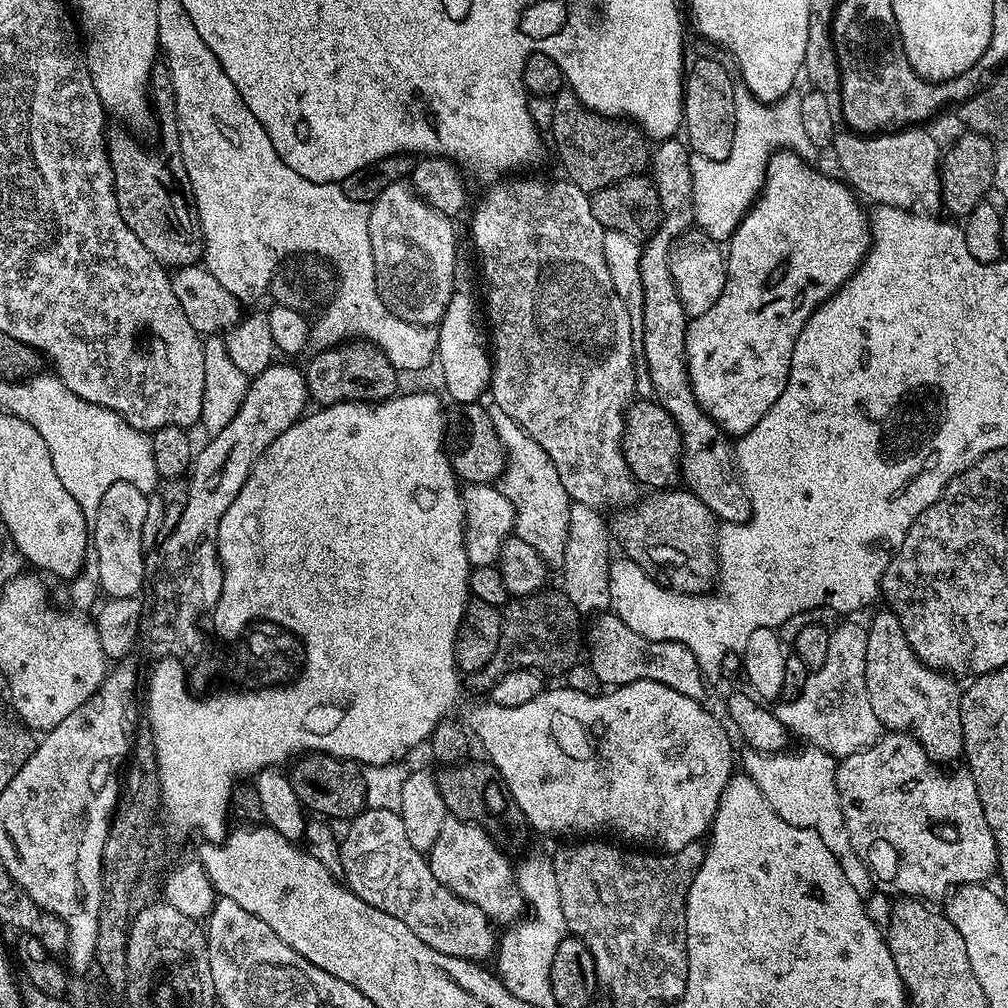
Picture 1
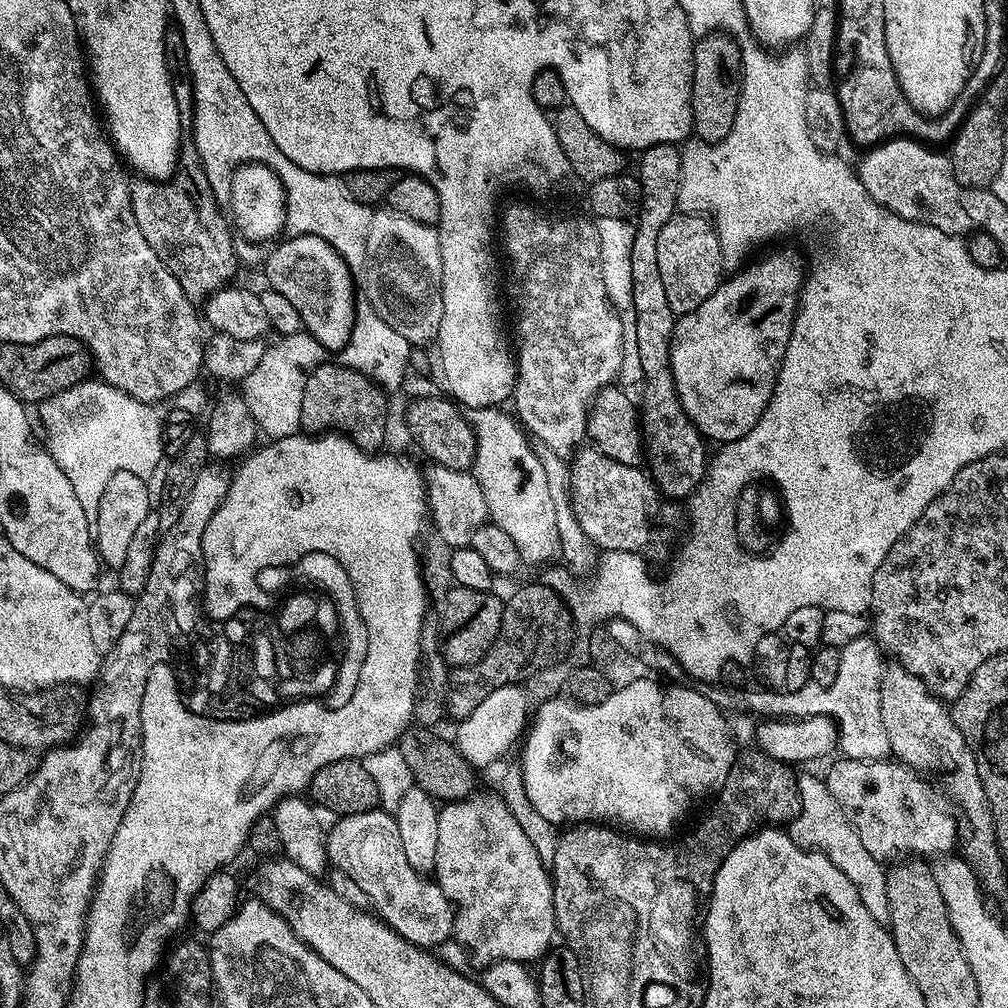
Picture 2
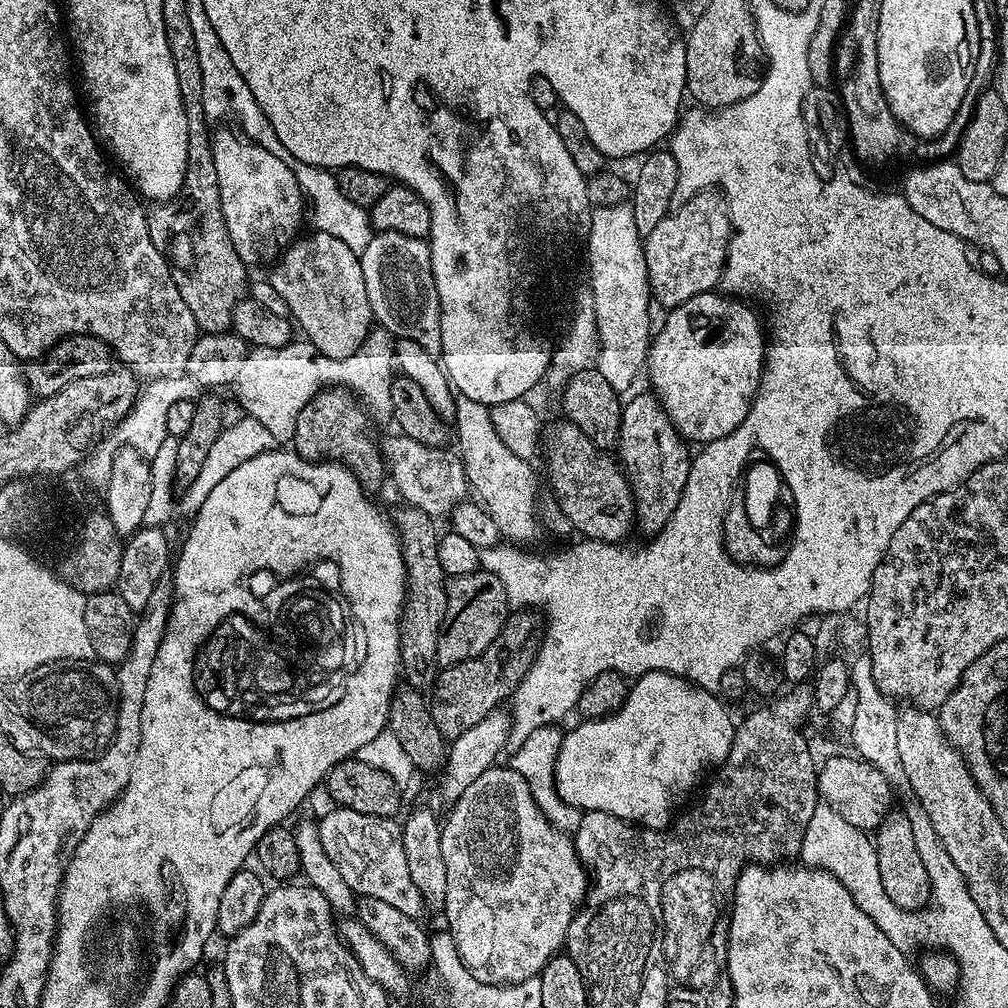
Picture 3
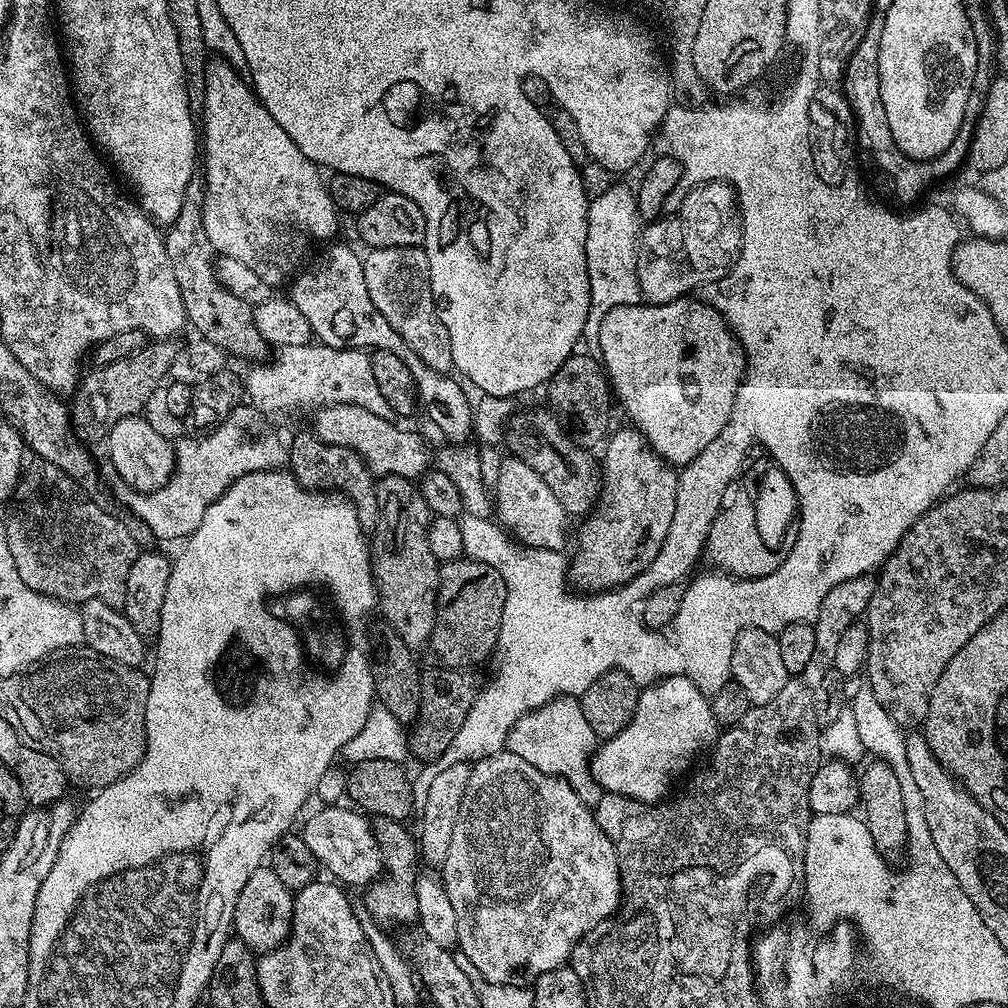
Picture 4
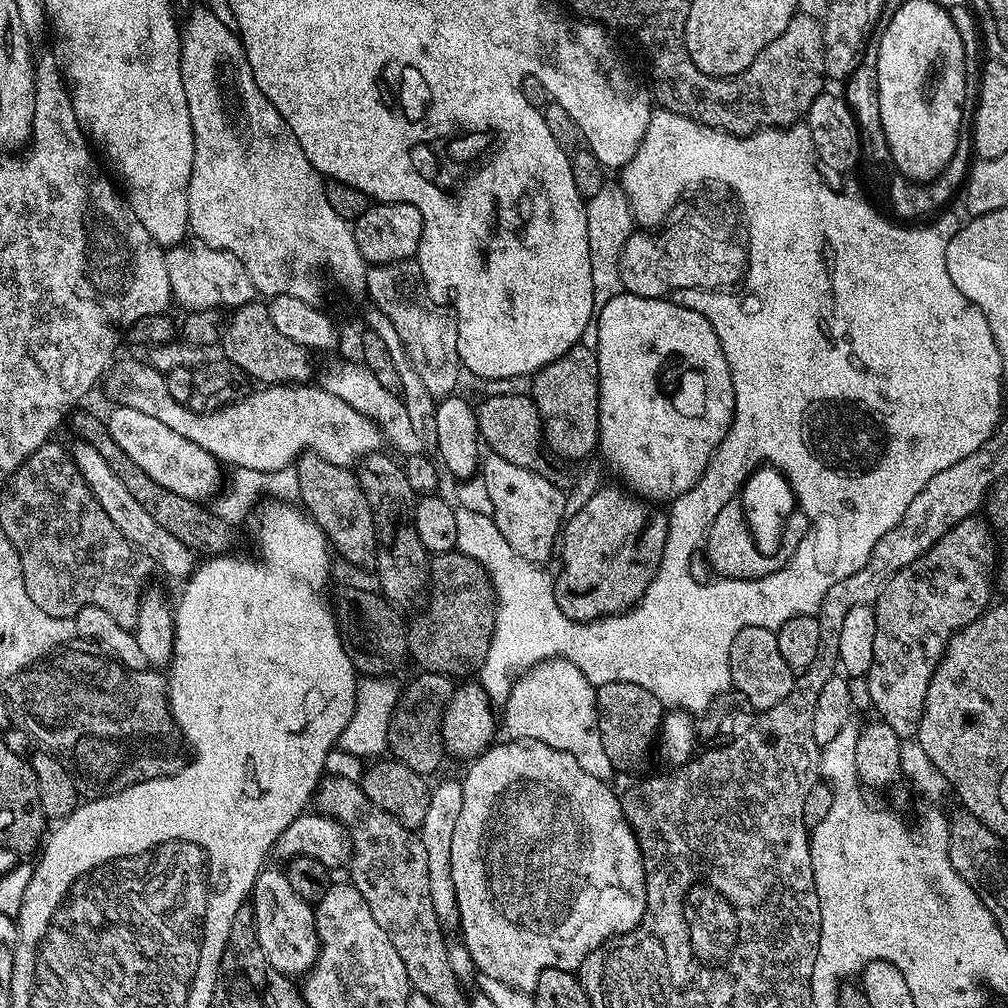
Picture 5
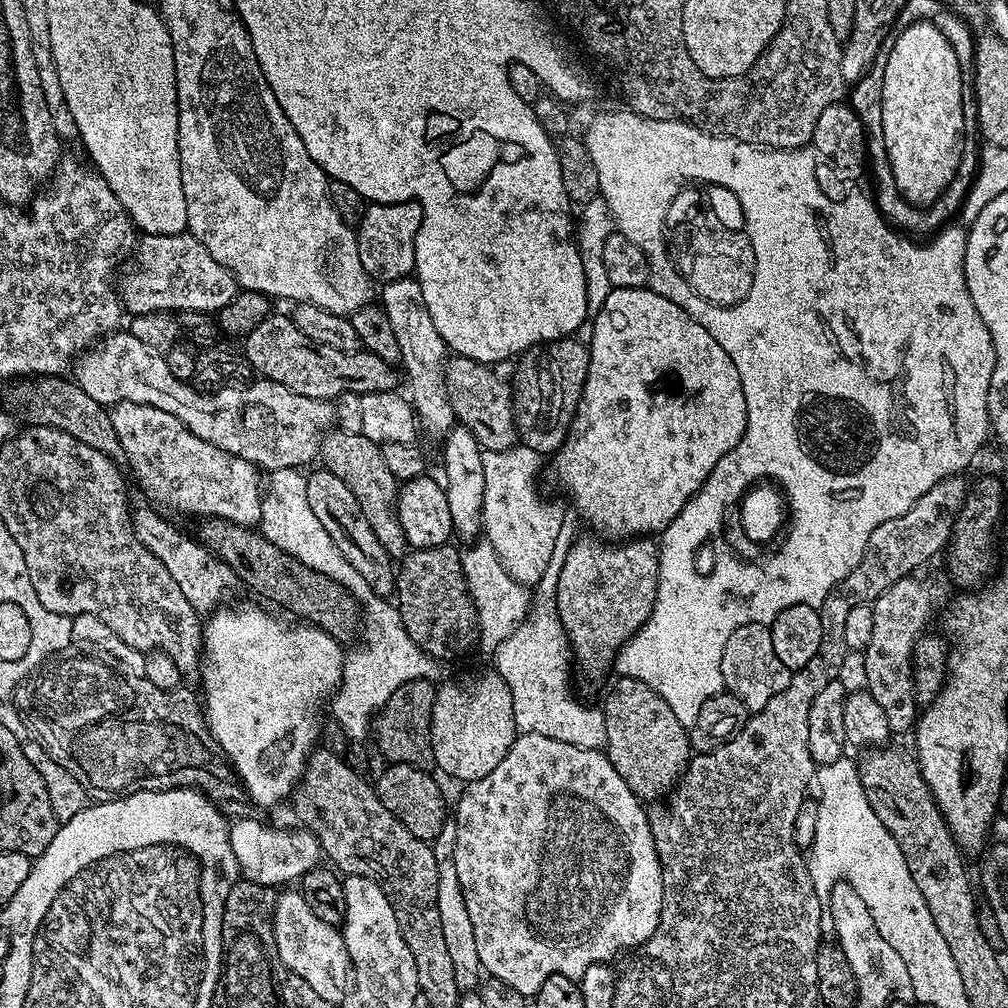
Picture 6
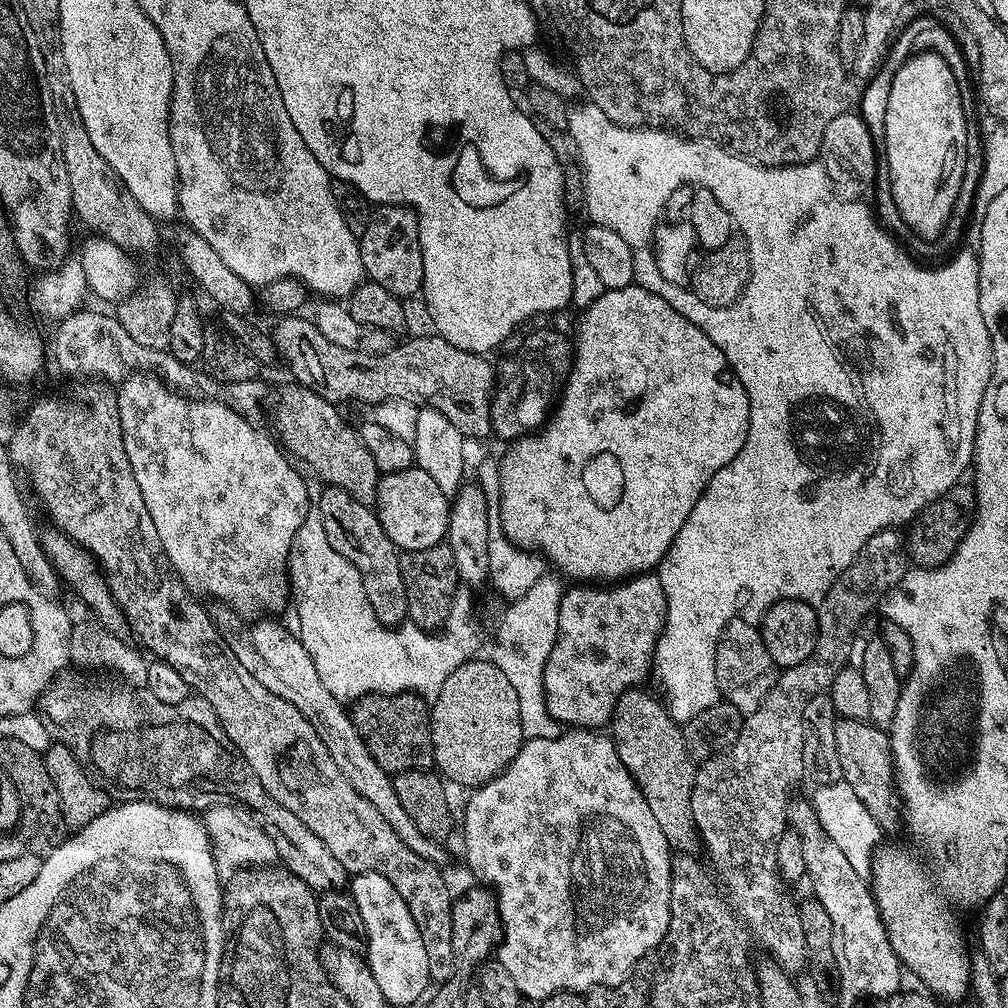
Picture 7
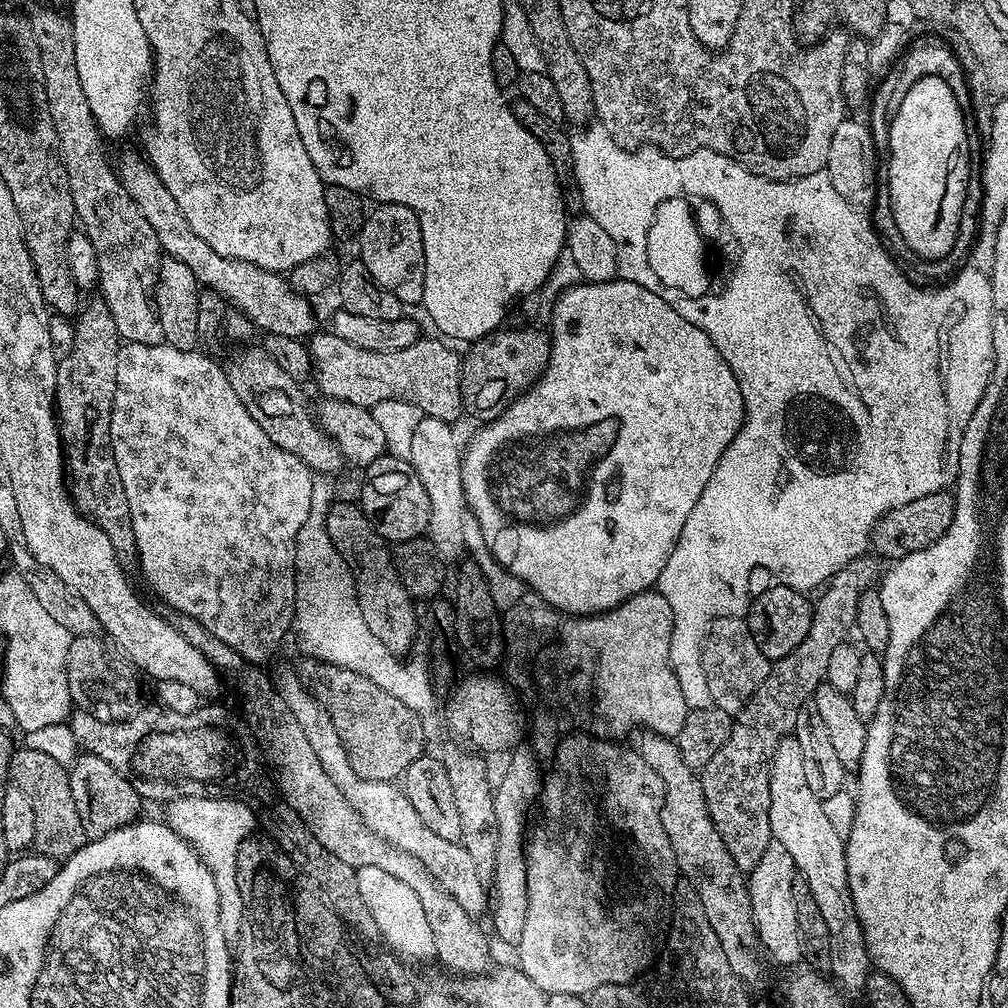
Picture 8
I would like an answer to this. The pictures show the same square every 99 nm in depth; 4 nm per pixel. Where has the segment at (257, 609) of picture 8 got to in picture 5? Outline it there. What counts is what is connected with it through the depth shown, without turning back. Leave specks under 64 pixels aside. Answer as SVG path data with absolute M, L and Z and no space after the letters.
M123 406L113 407L113 412L106 416L108 432L130 454L137 466L142 466L158 486L172 488L174 494L182 494L182 498L190 498L201 502L215 497L220 486L220 471L222 465L215 460L209 452L202 450L190 438L182 438L166 422L158 422L158 418L150 418L150 414L142 414L142 410L125 408Z

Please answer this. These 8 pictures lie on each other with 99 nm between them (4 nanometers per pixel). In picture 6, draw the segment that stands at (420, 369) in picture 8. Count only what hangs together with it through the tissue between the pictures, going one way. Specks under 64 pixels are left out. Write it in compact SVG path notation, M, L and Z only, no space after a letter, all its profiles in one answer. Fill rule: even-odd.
M270 314L254 330L250 330L243 337L244 350L242 356L252 369L253 373L259 374L265 380L273 380L286 390L294 390L294 394L302 394L306 398L318 398L319 400L335 401L335 396L344 396L347 392L363 394L366 392L390 392L397 387L396 368L387 364L378 354L367 350L359 352L343 352L334 350L334 346L322 346L322 342L314 342L314 338L306 338L298 326L294 326L291 315L276 316ZM453 355L445 364L444 377L452 412L458 423L474 434L481 448L486 451L504 451L518 444L511 383L499 379L492 366L458 355Z

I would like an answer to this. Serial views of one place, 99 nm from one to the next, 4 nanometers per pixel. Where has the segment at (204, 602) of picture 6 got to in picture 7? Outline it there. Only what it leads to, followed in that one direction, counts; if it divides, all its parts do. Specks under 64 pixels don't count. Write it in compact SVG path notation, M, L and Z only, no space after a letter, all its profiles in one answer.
M268 616L259 617L247 623L250 625L246 629L223 625L220 634L230 646L230 650L234 651L238 662L242 663L242 666L254 675L254 678L265 686L266 690L290 702L310 722L310 726L317 731L318 738L325 743L330 758L337 763L338 770L346 774L346 782L350 782L350 786L354 786L354 790L358 790L358 794L362 794L362 798L366 798L366 802L370 802L370 806L374 806L374 810L378 810L378 814L382 814L382 818L386 818L386 822L394 826L402 842L406 842L410 850L414 850L416 854L426 858L430 863L444 866L448 856L440 849L443 847L429 836L423 836L418 826L414 826L410 814L402 810L402 802L398 802L398 794L392 785L393 777L385 768L378 766L378 762L374 762L365 740L358 734L351 713L345 705L334 698L330 690L322 685L314 662L306 653L299 637L295 633L290 634L274 620L277 619Z

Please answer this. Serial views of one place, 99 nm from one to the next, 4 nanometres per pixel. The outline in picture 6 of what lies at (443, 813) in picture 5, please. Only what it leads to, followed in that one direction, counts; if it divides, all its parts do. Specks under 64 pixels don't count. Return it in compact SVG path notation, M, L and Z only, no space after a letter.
M445 819L442 830L438 830L435 840L431 841L434 850L434 862L438 862L438 910L442 922L442 935L446 937L446 950L450 954L450 962L454 966L454 982L458 982L461 993L473 991L481 983L482 969L478 958L478 945L474 943L474 926L470 926L470 910L466 910L466 898L462 886L458 882L458 866L454 866L454 842L456 841L455 819Z

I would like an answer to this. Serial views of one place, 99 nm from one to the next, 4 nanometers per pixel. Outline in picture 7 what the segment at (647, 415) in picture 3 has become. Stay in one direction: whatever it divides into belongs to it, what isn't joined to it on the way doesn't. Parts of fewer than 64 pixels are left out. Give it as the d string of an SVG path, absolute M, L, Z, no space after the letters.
M640 573L611 586L572 586L565 591L562 606L558 610L558 634L556 656L560 652L604 652L604 680L620 680L616 688L627 692L629 688L643 685L644 679L653 671L652 656L656 643L668 617L668 599L657 573Z

